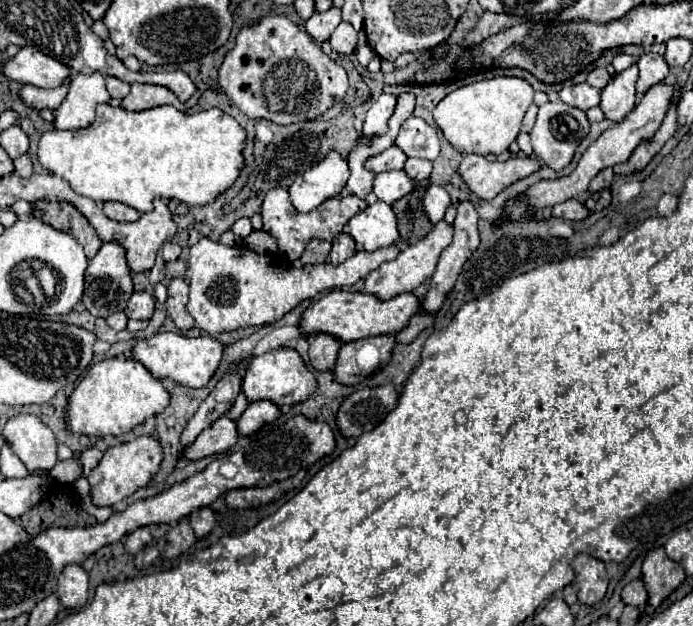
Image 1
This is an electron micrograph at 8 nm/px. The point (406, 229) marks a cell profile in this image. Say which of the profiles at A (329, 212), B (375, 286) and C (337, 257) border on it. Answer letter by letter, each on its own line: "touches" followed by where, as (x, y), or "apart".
A: apart
B: touches (422, 237)
C: apart

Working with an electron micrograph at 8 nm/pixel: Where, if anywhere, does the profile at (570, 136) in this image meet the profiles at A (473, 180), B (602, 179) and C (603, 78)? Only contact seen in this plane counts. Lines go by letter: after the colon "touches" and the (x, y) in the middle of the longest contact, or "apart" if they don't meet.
A: touches (538, 159)
B: apart
C: apart

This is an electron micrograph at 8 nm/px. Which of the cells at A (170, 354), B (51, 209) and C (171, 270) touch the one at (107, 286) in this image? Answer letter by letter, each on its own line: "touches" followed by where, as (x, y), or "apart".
A: apart
B: touches (97, 251)
C: apart

